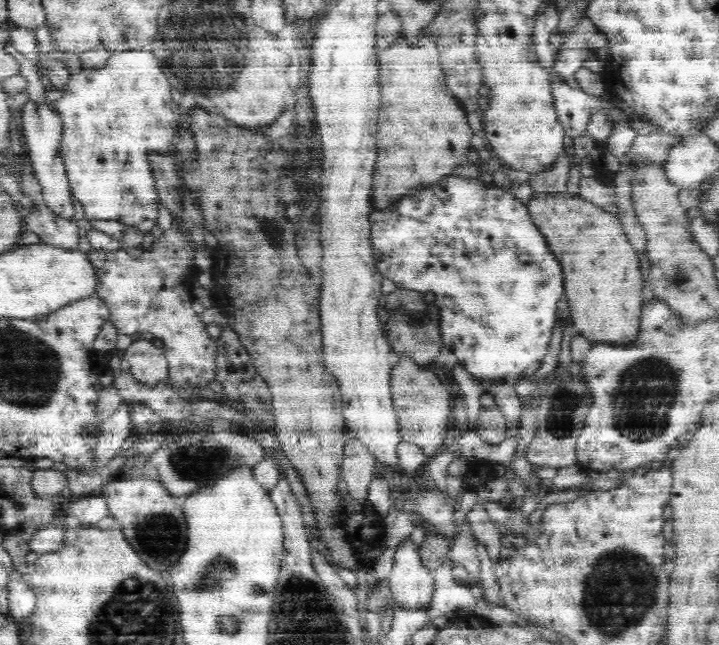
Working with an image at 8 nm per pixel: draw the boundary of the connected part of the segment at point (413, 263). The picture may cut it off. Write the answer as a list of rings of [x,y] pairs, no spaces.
[[[452,176],[448,180],[438,182],[437,185],[428,186],[422,192],[404,196],[404,200],[401,200],[396,210],[388,210],[388,212],[376,212],[374,210],[370,214],[369,223],[372,224],[372,226],[369,226],[372,256],[379,273],[392,280],[398,287],[418,289],[422,292],[432,291],[435,294],[435,301],[442,309],[444,344],[456,356],[458,364],[464,366],[466,374],[478,384],[480,390],[492,394],[498,384],[515,388],[521,382],[529,382],[528,378],[532,378],[542,368],[542,362],[548,356],[552,324],[556,322],[560,315],[556,310],[556,302],[558,302],[560,292],[562,292],[562,272],[558,270],[558,262],[546,250],[544,238],[538,234],[538,227],[533,223],[527,205],[521,203],[508,190],[501,190],[496,186],[490,187],[480,181],[462,180]]]

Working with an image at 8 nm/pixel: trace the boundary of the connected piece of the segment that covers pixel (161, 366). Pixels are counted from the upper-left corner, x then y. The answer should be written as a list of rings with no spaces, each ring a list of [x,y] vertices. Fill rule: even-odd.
[[[146,338],[132,341],[126,348],[131,374],[143,384],[167,380],[169,361],[165,351]]]

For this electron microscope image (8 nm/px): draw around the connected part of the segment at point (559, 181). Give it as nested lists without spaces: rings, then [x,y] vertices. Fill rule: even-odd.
[[[565,154],[558,158],[556,165],[550,172],[530,175],[527,181],[532,188],[532,195],[565,194],[567,193],[568,178],[570,178],[571,160]]]

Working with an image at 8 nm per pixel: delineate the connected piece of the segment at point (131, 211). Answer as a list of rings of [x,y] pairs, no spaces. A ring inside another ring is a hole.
[[[151,48],[114,51],[103,67],[85,68],[71,75],[63,89],[64,95],[56,102],[64,121],[60,154],[70,191],[82,204],[85,218],[118,220],[122,224],[136,225],[142,232],[150,231],[156,224],[159,200],[152,169],[146,162],[146,150],[170,152],[168,142],[178,118],[178,106],[170,100],[170,84]]]

